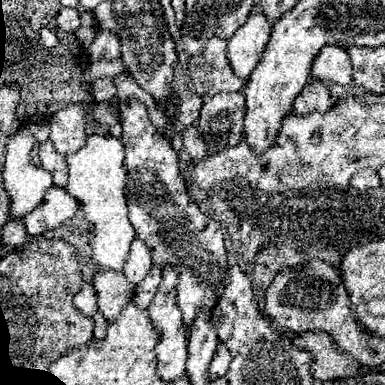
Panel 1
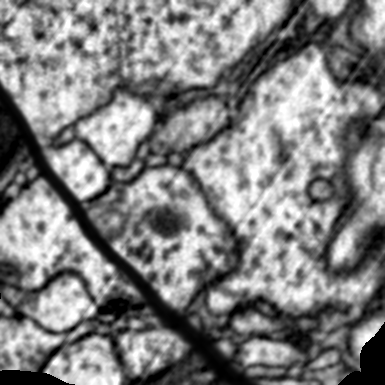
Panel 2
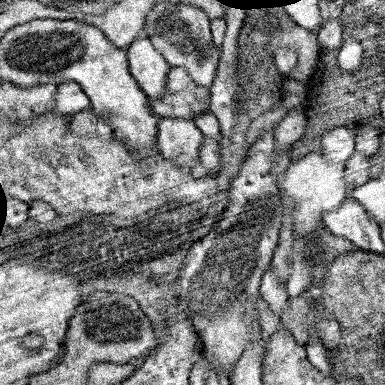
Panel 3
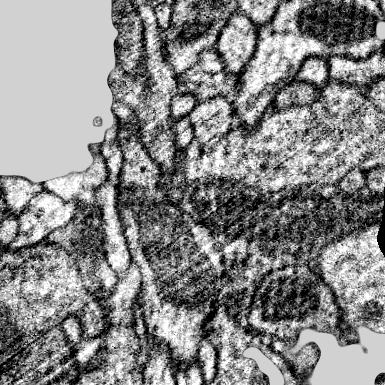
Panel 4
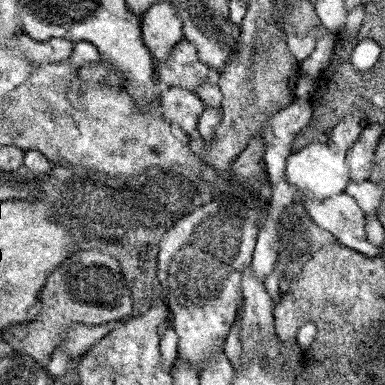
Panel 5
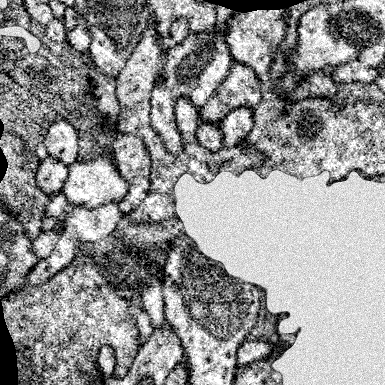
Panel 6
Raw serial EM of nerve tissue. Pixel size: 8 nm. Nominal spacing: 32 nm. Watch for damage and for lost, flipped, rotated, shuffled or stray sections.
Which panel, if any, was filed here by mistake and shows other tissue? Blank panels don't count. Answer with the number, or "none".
2

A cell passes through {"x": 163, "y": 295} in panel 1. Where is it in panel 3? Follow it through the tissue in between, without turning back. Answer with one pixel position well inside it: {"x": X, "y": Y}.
{"x": 248, "y": 378}

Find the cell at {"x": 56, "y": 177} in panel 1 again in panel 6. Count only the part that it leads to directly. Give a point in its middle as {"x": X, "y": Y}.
{"x": 51, "y": 173}

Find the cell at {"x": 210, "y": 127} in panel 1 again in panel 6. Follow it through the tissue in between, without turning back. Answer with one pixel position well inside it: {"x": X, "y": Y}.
{"x": 237, "y": 123}

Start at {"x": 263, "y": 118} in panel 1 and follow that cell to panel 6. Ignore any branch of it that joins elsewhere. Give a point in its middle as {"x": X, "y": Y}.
{"x": 328, "y": 35}

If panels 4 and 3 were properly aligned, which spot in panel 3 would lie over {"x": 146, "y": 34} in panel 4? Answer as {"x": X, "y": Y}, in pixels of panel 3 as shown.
{"x": 236, "y": 48}

